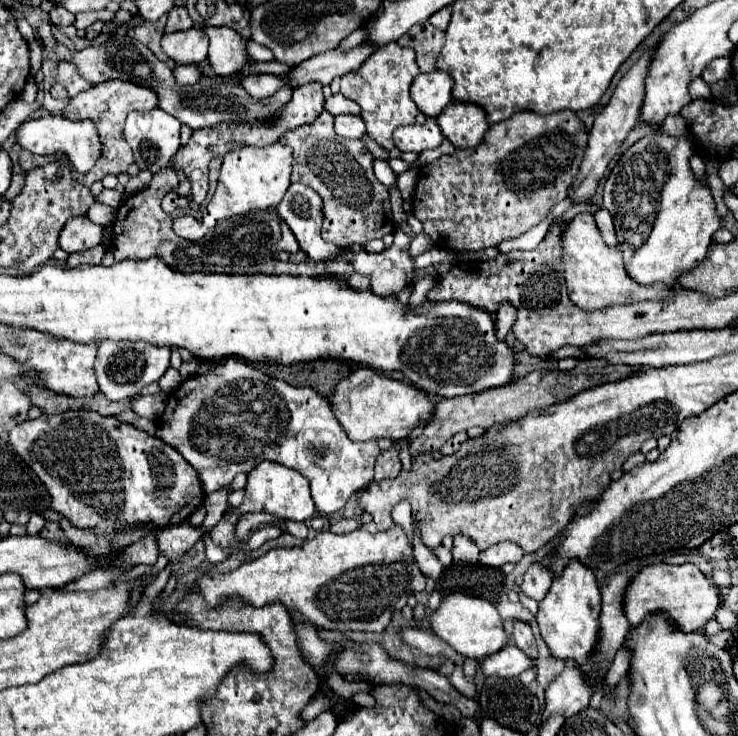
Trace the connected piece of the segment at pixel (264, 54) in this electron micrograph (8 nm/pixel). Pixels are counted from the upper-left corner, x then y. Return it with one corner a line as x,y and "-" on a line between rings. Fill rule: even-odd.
252,39
248,41
248,53
250,53
250,57
254,61
270,61
274,57
268,47
264,47
264,45
260,45
260,43
252,41

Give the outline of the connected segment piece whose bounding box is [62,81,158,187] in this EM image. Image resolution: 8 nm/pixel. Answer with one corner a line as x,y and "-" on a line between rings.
106,81
106,83
94,85
88,91
82,91
76,97
68,99
68,105
66,105
66,109
64,109
62,115
66,119
72,119
72,121
90,119
96,125
96,131
98,131
98,137
100,137
100,145
102,145
100,159
96,161
96,165
92,167
92,171
88,171
84,175
78,175
78,181
82,185
90,187
92,183
102,181
110,173
118,175
118,173
128,171
128,167
134,163
134,157
132,157
130,145
122,137
124,119
126,119
126,115
130,111
136,111
136,109
150,111
156,105
158,105
158,99
156,99
156,93
152,89
146,89
146,87
140,87
140,85
134,85
134,83
126,83
126,81

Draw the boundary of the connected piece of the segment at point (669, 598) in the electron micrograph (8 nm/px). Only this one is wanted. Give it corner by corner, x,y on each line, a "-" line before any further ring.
656,563
642,567
636,577
628,583
628,589
624,593
624,615
628,617
630,627
642,625
644,617
650,613
664,613
668,621
684,631
704,631
706,623
714,617
718,609
718,589
702,575
702,571
692,565
668,565
668,563

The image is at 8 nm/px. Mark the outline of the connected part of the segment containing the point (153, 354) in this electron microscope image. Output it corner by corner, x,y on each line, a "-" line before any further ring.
100,341
98,355
94,361
100,393
104,393
110,401
120,401
138,395
144,385
158,381
168,367
170,367
170,349
148,345
146,341

